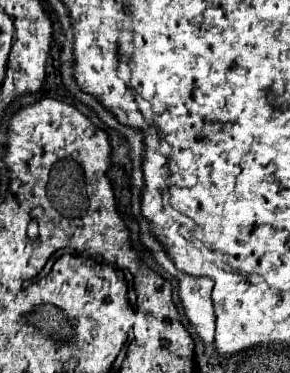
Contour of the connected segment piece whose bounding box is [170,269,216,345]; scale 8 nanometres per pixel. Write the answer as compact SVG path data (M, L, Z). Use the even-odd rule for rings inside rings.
M170 273L178 279L178 295L184 307L184 313L188 317L188 323L196 329L198 337L204 345L210 345L214 339L214 307L212 307L212 287L214 281L208 277L188 277L186 273Z

